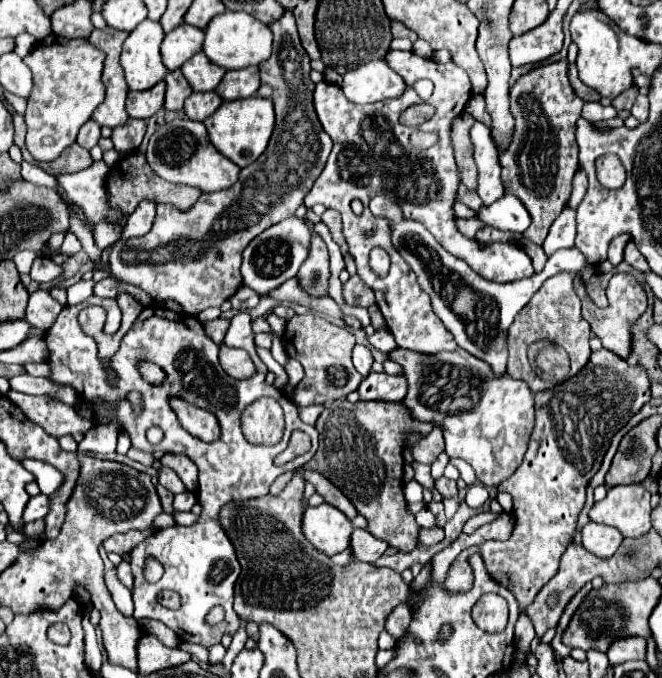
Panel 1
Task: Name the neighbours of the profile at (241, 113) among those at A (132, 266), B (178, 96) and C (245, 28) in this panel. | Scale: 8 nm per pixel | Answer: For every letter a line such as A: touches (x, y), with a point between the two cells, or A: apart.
A: touches (270, 136)
B: apart
C: apart

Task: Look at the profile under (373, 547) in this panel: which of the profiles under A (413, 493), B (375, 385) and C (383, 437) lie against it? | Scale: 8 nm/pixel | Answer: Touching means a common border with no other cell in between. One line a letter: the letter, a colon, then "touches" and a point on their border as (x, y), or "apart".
A: apart
B: apart
C: touches (378, 537)

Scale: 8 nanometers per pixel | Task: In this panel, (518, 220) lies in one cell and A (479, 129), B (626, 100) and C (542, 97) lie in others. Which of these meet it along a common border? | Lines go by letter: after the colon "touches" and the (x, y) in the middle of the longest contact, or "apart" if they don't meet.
A: touches (494, 201)
B: apart
C: touches (526, 209)

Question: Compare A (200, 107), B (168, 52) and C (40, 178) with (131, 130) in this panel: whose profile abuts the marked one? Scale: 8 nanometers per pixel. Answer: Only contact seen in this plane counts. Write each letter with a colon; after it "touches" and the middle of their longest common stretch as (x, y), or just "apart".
A: apart
B: apart
C: apart

